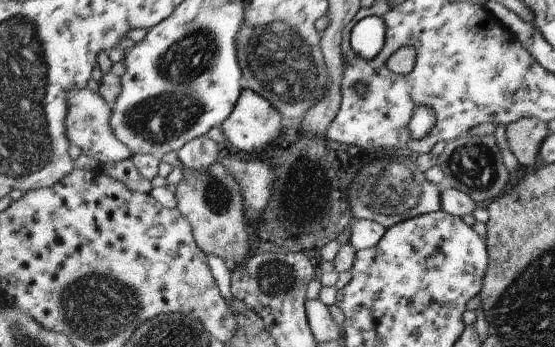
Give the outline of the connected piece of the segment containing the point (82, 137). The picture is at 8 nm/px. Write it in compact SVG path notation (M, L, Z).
M91 88L76 89L71 97L71 114L67 124L71 140L80 146L84 153L100 160L106 167L112 162L129 159L133 154L123 142L117 140L111 128L112 104L100 93L93 92Z

